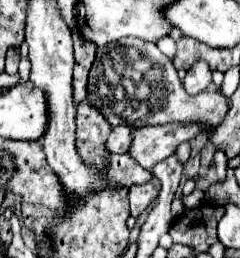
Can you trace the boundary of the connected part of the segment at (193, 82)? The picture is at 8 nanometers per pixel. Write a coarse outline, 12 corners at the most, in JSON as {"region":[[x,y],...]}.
{"region":[[204,60],[188,70],[184,88],[196,96],[212,82],[212,72]]}

